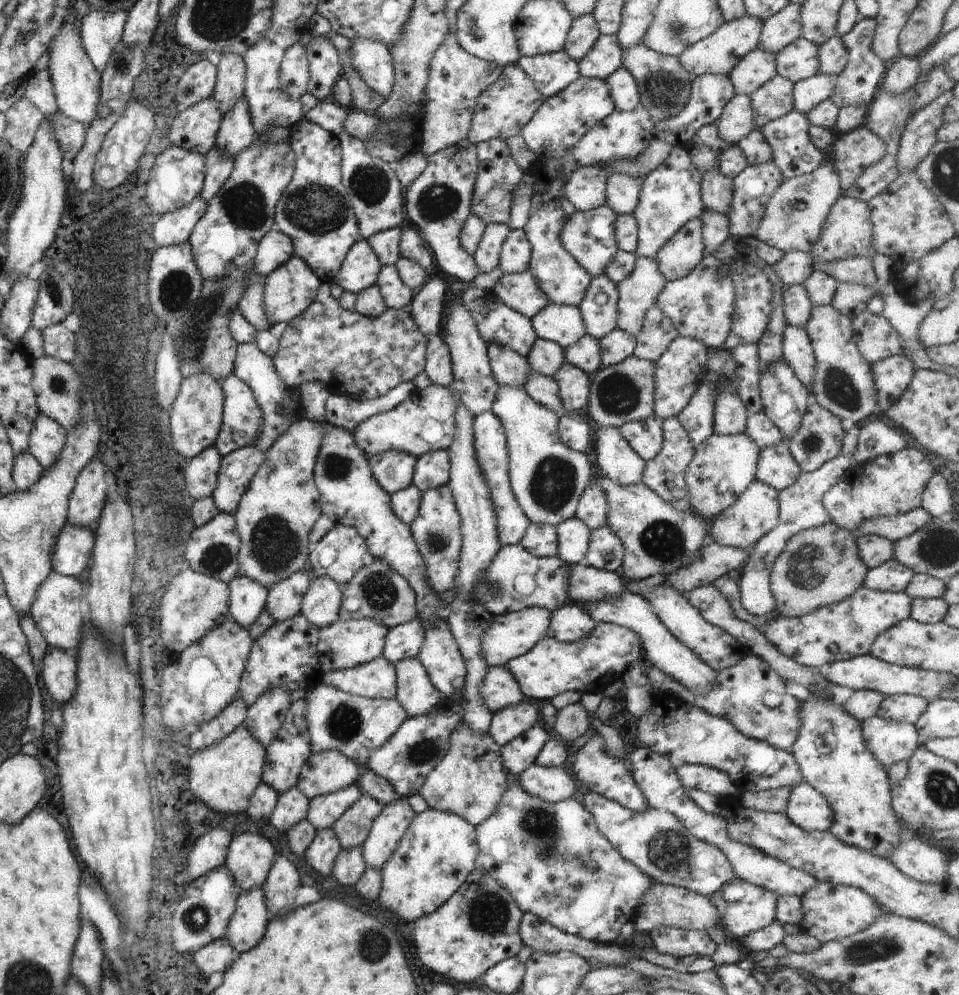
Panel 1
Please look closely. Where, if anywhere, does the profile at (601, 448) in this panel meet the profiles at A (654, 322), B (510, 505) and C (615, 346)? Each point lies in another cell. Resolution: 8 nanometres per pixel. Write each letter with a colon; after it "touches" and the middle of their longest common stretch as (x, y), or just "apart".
A: apart
B: apart
C: apart

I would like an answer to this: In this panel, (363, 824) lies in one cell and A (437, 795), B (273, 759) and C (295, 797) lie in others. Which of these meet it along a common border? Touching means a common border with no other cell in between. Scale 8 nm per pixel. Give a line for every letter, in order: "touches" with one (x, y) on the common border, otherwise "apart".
A: apart
B: apart
C: apart

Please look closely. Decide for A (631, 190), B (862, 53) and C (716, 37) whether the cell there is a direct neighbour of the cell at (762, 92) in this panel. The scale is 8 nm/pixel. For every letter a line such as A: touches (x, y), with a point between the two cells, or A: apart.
A: apart
B: apart
C: apart

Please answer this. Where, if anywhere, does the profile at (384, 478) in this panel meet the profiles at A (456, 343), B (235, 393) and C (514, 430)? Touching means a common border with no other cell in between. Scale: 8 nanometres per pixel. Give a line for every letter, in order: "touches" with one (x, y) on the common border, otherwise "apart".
A: apart
B: apart
C: apart

